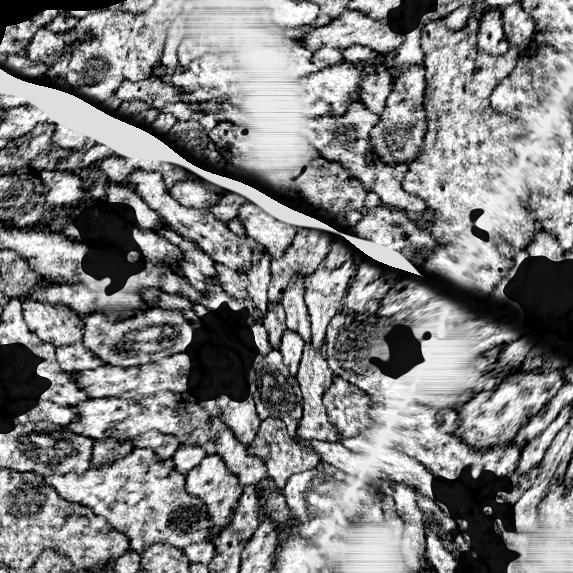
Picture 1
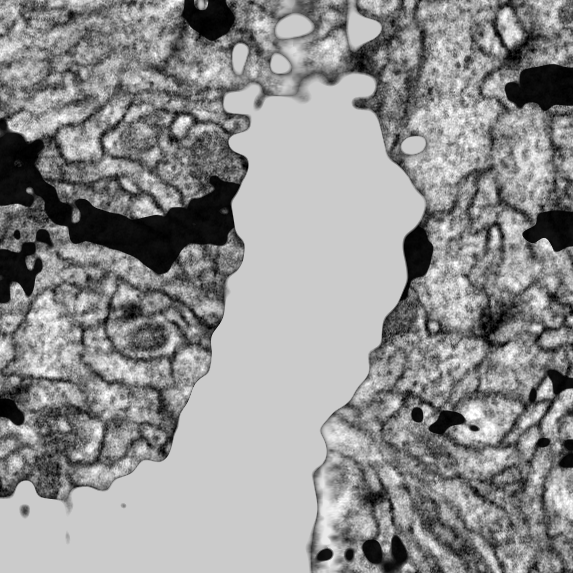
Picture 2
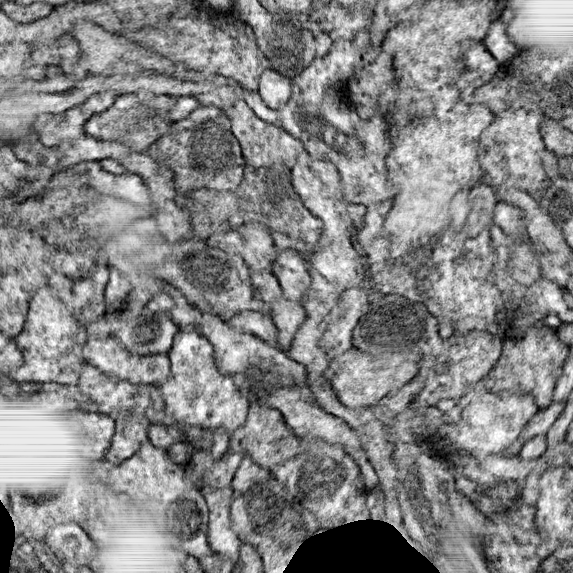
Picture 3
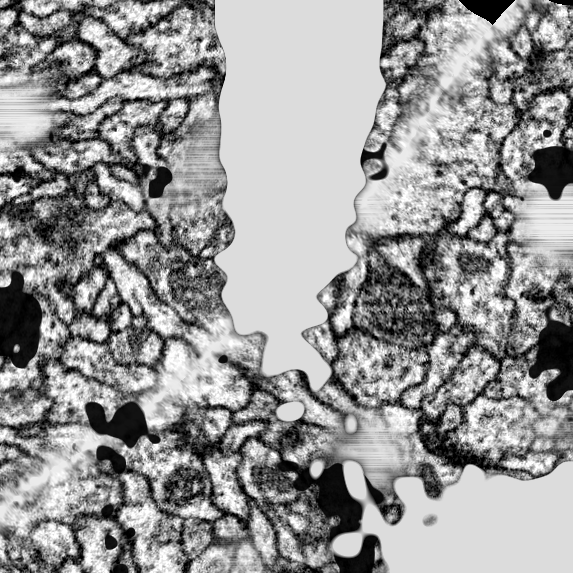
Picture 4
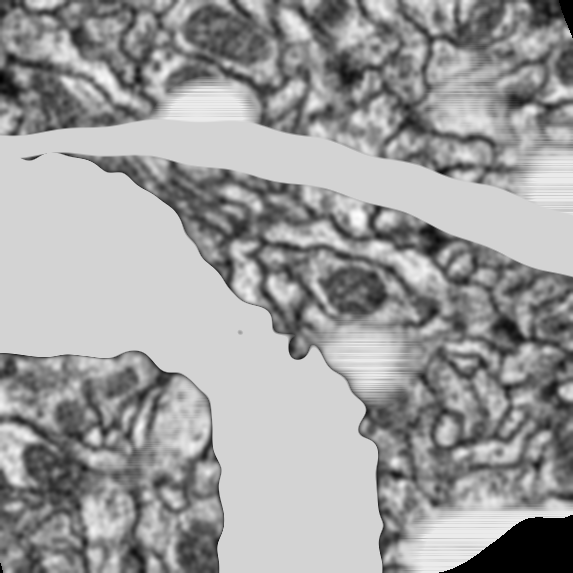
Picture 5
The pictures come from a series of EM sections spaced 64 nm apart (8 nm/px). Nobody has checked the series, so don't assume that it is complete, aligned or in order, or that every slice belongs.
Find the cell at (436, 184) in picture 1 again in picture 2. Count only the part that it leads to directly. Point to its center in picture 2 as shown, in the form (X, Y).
(447, 135)

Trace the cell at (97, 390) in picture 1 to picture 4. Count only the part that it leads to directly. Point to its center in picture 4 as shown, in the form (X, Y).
(96, 361)

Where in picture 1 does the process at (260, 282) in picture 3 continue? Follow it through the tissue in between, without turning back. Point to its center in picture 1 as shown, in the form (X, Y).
(276, 318)

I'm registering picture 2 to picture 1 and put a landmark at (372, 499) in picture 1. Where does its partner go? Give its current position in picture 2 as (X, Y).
(368, 509)

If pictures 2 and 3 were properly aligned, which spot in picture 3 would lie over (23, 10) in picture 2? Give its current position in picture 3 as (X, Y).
(4, 3)

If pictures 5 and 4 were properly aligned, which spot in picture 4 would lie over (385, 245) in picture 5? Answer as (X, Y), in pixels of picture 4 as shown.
(156, 324)

